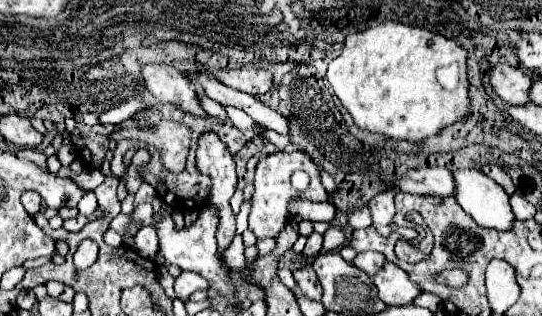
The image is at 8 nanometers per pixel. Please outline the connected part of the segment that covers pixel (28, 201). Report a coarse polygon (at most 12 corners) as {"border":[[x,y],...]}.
{"border":[[25,191],[21,203],[29,215],[41,209],[37,191]]}

